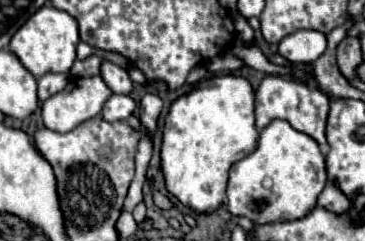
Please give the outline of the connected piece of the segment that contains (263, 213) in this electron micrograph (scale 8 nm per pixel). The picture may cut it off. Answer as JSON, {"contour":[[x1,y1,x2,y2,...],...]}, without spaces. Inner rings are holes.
{"contour":[[271,121,259,135,257,149,233,163,227,185,227,209,247,217,255,225,279,219,299,219,315,207,317,195,327,183,325,157,315,139,295,131,287,121]]}

